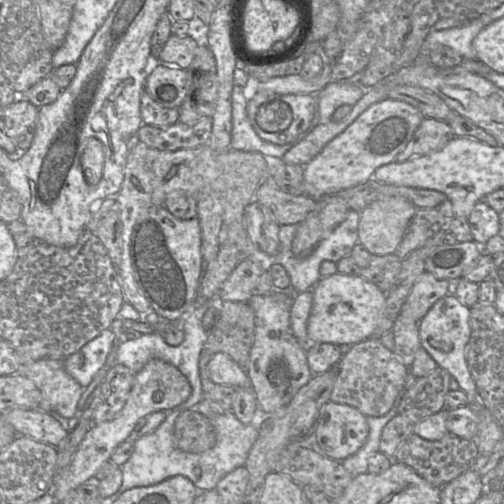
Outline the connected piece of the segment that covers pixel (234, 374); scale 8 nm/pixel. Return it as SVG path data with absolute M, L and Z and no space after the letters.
M216 353L212 357L208 363L208 372L216 384L252 389L246 371L225 353Z

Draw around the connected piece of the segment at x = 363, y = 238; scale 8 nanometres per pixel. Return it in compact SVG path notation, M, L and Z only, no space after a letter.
M401 196L372 202L360 212L359 243L373 255L394 253L416 211L417 207Z

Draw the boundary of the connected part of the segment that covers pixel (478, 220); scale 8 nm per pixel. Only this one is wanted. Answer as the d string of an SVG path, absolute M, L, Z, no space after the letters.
M484 200L477 202L467 218L473 240L482 247L500 229L499 213L492 209Z

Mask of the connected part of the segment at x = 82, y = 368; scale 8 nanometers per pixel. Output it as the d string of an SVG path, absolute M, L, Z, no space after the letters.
M106 329L78 352L66 357L63 360L64 369L85 388L104 366L113 347L118 347L120 343L113 331Z

